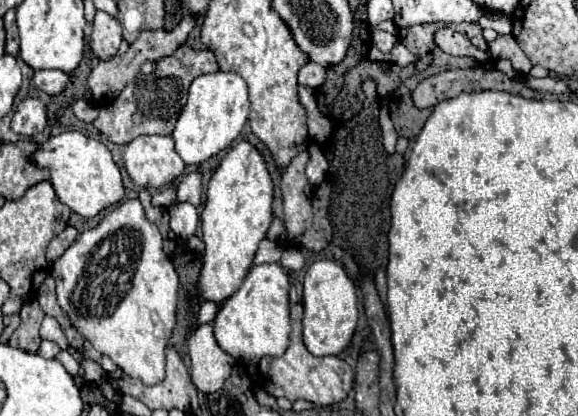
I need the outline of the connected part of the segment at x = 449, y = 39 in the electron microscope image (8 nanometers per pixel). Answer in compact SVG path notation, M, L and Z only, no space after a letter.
M448 27L438 29L436 35L434 35L434 39L436 39L436 45L438 45L444 53L448 53L448 55L466 55L466 57L476 59L478 63L484 63L484 61L490 59L490 51L482 51L482 49L474 47L474 45L468 41L468 37L464 37L464 35L458 33L458 31L452 31L452 29L448 29Z

